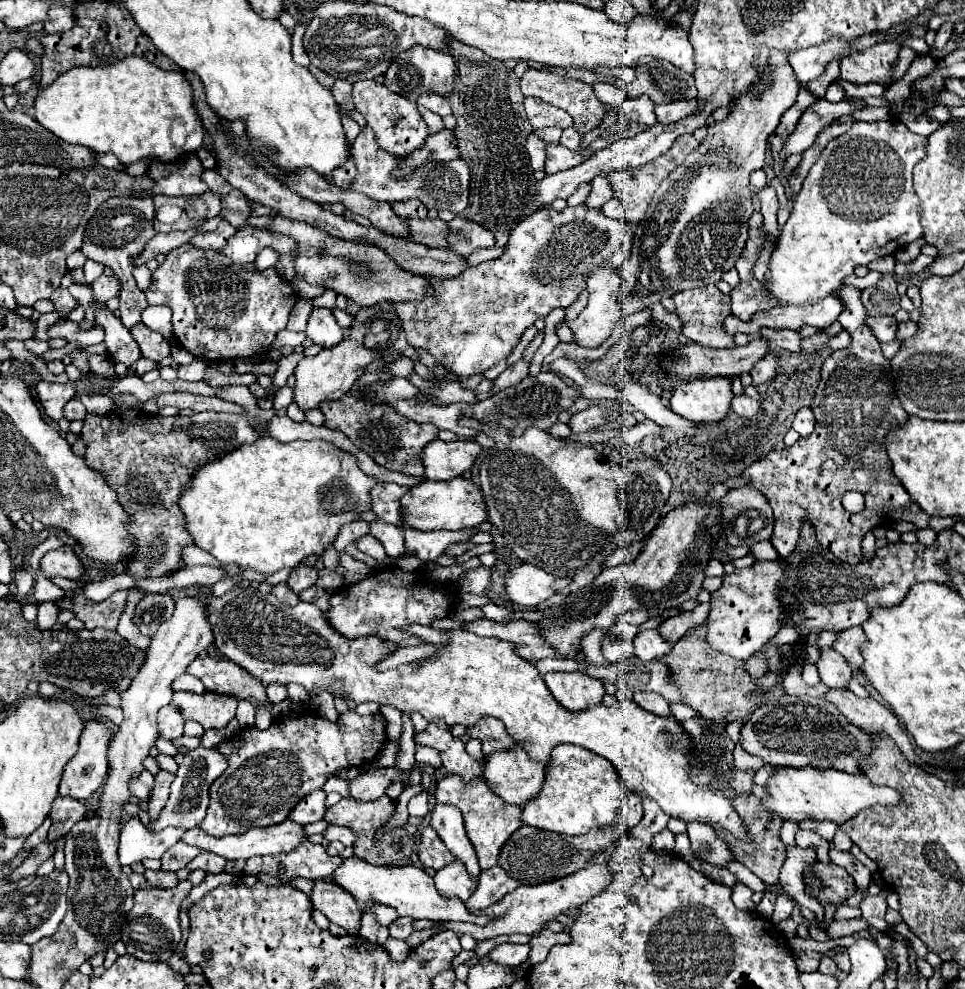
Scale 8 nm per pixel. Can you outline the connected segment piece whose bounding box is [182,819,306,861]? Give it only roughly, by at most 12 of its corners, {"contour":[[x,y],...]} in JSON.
{"contour":[[304,825],[254,827],[210,837],[192,827],[182,841],[224,859],[290,853],[306,841]]}

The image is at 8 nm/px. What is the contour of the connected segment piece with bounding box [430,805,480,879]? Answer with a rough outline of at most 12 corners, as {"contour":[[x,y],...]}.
{"contour":[[436,805],[432,829],[478,879],[476,851],[458,807]]}

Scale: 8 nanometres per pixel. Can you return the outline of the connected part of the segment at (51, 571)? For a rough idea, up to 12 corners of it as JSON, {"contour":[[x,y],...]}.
{"contour":[[70,545],[40,561],[46,577],[80,579],[82,561]]}

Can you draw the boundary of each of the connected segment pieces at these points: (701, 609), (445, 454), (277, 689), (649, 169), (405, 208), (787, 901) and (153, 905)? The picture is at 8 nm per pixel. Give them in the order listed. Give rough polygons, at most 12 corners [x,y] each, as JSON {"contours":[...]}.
{"contours":[[[710,603],[662,621],[658,631],[676,643],[708,617]],[[430,441],[426,479],[448,481],[472,467],[476,441]],[[266,687],[272,705],[282,703],[288,697],[286,687]],[[692,133],[666,155],[608,174],[630,218],[644,218],[658,185],[698,147]],[[418,199],[392,203],[402,219],[424,219],[426,209]],[[779,894],[772,921],[776,924],[790,917],[795,903]],[[193,885],[134,893],[122,941],[140,961],[168,961]]]}

